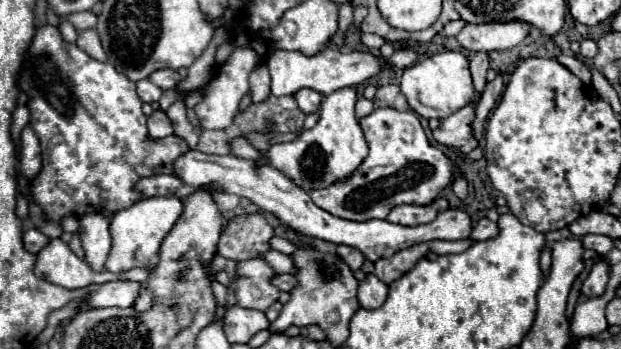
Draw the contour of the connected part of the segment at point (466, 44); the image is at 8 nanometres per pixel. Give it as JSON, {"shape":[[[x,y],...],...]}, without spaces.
{"shape":[[[490,22],[490,24],[466,24],[462,32],[456,36],[458,44],[472,52],[492,52],[492,50],[508,50],[518,46],[526,36],[528,28],[524,22]]]}

